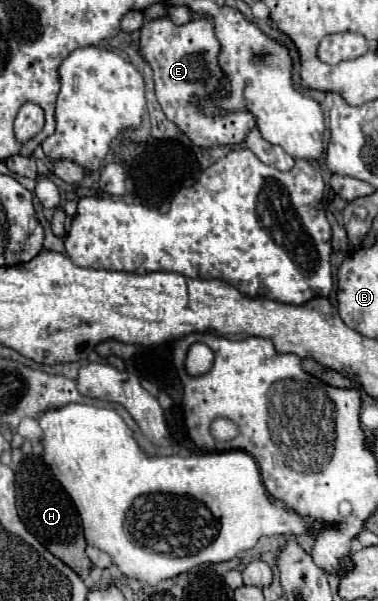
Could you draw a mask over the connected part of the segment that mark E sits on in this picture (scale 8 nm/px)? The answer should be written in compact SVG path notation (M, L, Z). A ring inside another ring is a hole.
M158 17L152 21L146 21L142 25L142 35L140 35L140 55L144 57L144 61L152 67L154 71L154 85L156 85L156 99L164 111L164 115L176 123L194 145L198 147L218 147L218 145L234 145L234 143L244 143L248 131L256 125L256 119L252 113L230 113L230 115L220 115L220 117L204 117L198 107L188 107L194 95L204 95L208 91L214 89L214 85L220 81L222 71L218 67L218 51L220 51L220 43L214 35L214 25L208 19L194 19L186 25L176 25L172 23L168 17Z

